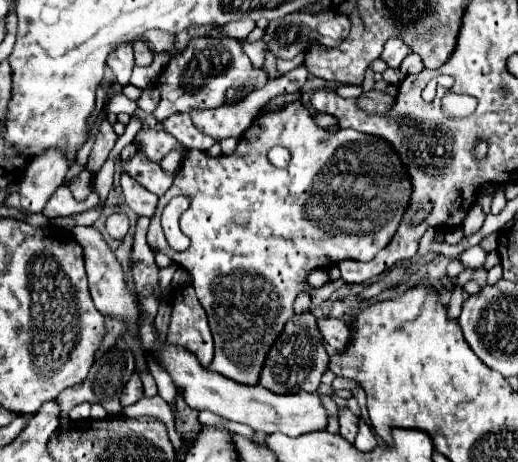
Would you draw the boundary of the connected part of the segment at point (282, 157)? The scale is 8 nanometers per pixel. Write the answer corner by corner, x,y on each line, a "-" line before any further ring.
275,146
275,148
269,150
269,162
277,168
287,168
289,162
291,162
291,154
283,146

